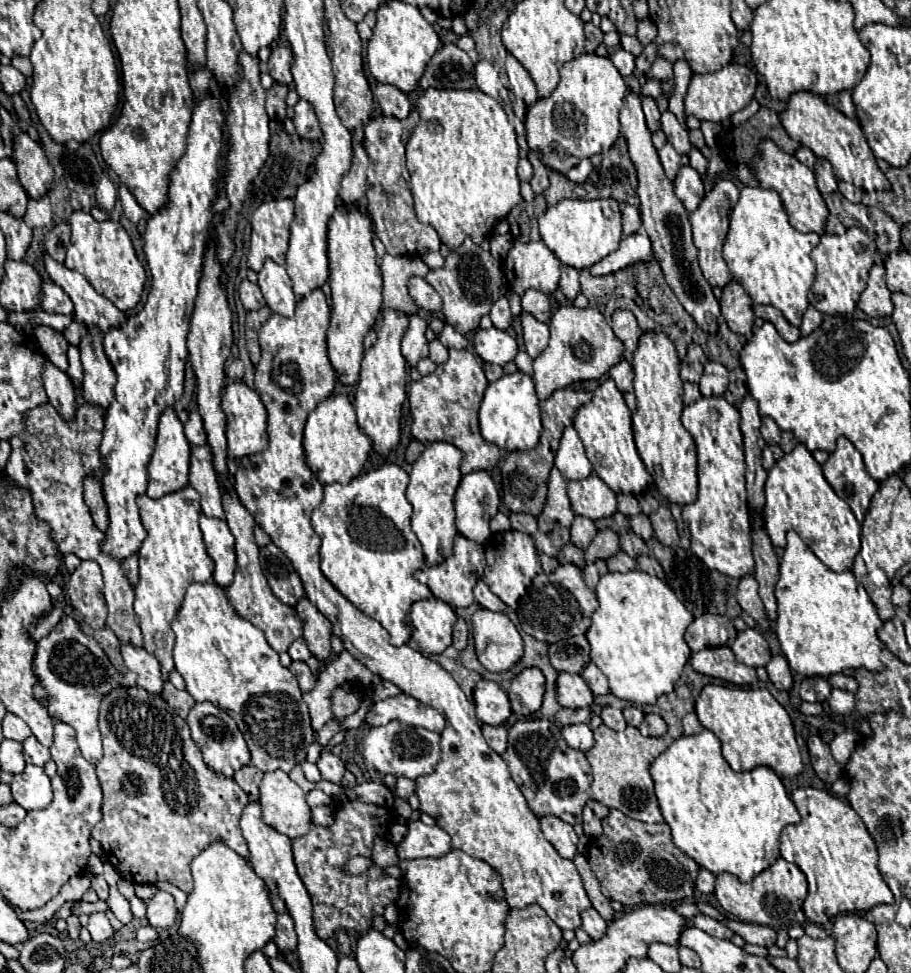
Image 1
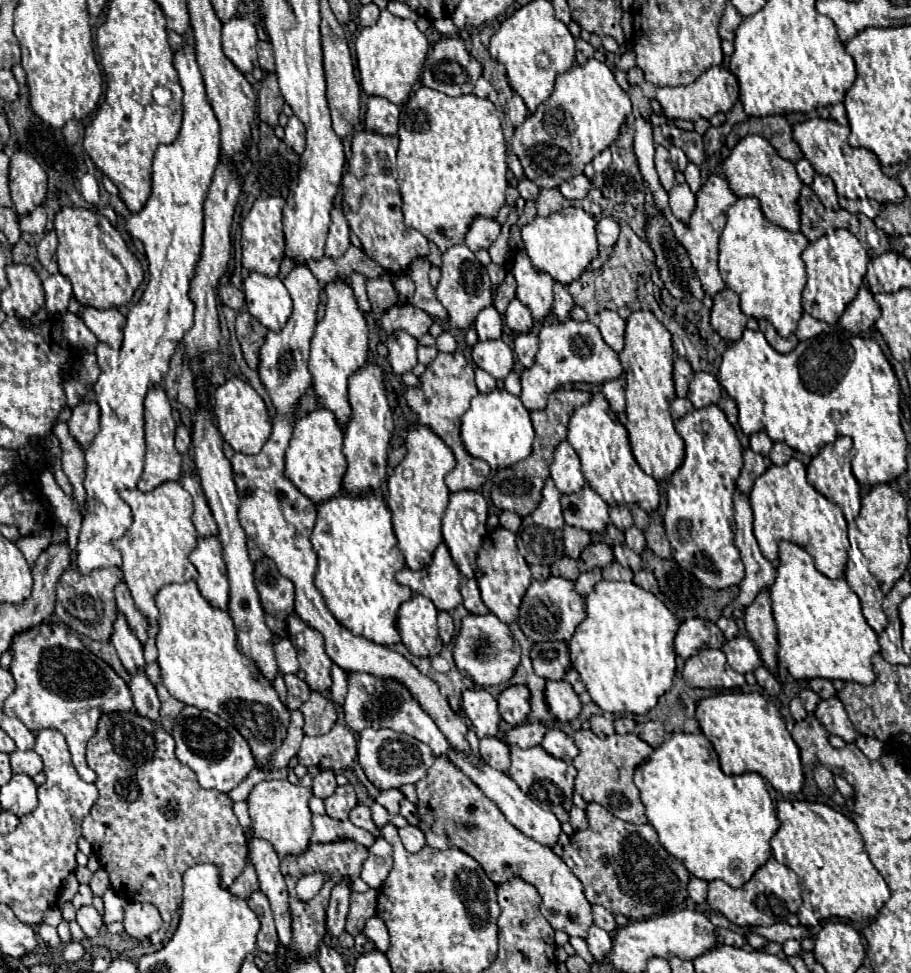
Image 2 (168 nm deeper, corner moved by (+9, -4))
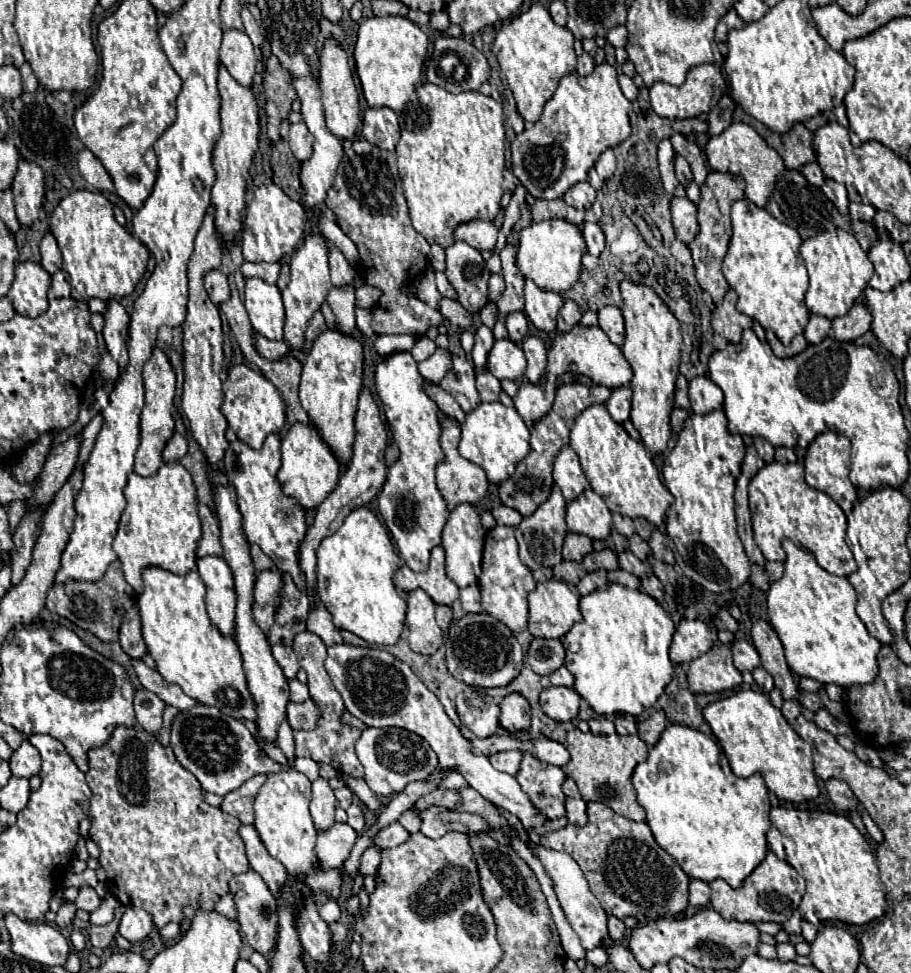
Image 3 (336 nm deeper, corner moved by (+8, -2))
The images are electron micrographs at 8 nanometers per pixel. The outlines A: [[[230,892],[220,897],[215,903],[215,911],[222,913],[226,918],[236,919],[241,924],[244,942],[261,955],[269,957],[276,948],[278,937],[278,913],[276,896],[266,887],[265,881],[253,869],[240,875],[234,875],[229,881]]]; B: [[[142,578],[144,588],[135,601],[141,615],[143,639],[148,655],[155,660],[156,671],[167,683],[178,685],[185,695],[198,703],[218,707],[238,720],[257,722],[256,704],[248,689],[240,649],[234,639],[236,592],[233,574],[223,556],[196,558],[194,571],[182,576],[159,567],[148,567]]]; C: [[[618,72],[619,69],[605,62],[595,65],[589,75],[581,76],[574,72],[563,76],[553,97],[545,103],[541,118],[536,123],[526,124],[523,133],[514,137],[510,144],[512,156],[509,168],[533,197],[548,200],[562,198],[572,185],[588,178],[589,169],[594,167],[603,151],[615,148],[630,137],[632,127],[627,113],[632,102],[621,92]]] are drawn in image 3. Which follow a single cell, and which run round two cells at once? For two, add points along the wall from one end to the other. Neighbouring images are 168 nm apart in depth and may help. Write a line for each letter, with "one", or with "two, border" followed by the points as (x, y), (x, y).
A: two, border (230, 892), (237, 911), (236, 918)
B: two, border (195, 568), (204, 585), (203, 599), (210, 620), (225, 636), (233, 638)
C: one

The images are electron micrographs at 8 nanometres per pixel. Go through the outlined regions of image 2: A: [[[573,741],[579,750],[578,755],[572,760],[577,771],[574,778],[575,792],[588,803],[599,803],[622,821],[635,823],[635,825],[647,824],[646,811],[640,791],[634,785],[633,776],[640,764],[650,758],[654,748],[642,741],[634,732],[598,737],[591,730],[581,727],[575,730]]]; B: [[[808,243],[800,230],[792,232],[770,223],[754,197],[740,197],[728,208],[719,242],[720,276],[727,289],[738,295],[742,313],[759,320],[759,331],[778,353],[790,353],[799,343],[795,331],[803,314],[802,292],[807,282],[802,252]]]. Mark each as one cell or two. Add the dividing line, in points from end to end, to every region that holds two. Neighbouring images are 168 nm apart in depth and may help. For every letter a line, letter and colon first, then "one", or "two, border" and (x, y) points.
A: one
B: two, border (759, 320), (761, 318), (767, 320), (782, 336), (786, 337), (794, 334)

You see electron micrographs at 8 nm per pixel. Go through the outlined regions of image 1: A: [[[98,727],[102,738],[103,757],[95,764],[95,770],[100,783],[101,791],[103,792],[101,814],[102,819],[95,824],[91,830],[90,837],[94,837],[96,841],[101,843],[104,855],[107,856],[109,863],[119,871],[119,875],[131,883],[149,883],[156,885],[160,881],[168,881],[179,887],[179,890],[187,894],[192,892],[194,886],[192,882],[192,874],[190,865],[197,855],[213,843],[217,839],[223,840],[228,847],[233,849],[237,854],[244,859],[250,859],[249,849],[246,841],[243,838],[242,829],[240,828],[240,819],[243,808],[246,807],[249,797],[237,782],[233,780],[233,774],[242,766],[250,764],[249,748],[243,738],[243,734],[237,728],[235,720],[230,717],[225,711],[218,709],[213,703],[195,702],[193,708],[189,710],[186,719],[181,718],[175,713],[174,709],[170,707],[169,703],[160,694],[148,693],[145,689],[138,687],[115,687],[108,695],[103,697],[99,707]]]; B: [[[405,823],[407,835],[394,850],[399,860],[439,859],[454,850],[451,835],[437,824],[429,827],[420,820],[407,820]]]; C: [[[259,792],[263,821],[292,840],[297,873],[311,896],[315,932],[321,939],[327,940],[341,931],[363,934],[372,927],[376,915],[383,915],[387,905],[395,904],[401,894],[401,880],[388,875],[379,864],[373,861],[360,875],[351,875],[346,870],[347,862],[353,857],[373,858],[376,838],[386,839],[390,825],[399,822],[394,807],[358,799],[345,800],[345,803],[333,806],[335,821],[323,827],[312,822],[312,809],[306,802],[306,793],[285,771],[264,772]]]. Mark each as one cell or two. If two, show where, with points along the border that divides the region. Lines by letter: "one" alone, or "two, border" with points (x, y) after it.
A: two, border (186, 719), (190, 737), (201, 751), (202, 758), (213, 768), (231, 778)
B: one
C: two, border (312, 822), (307, 832), (301, 836), (296, 836), (292, 840)

